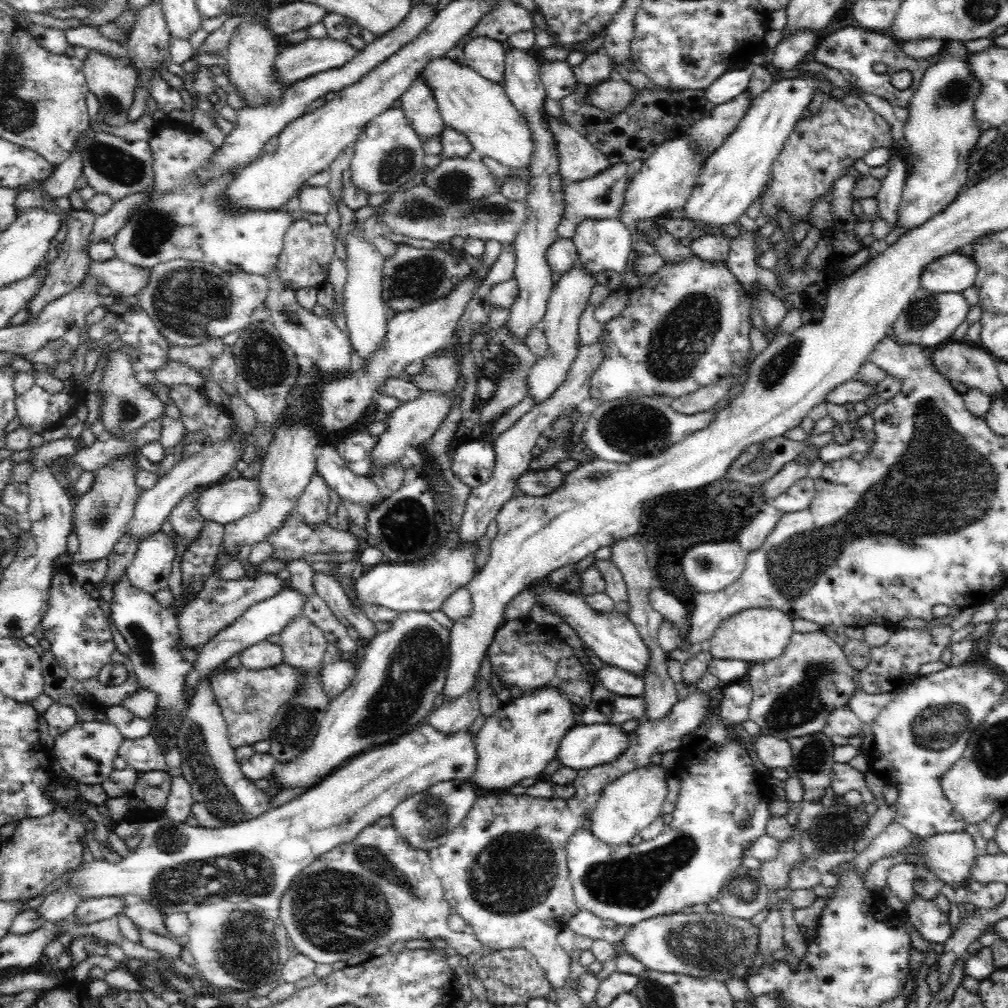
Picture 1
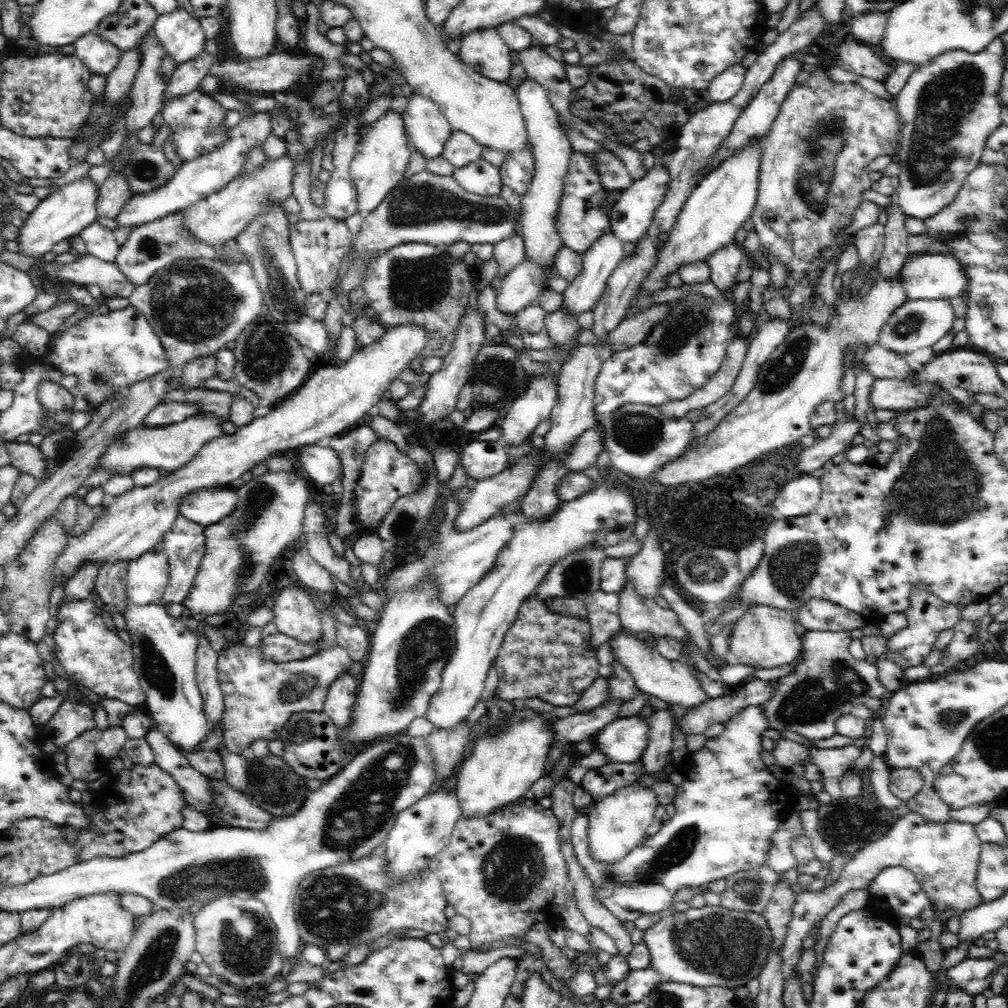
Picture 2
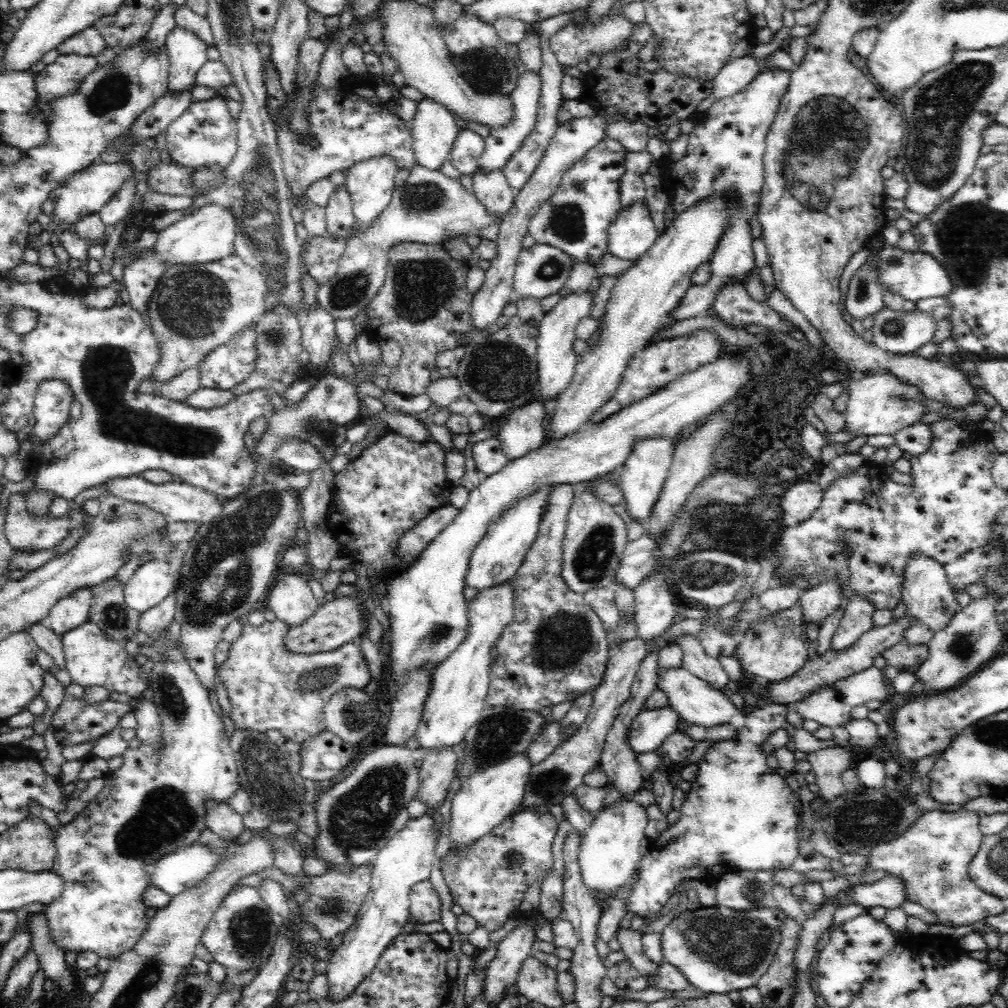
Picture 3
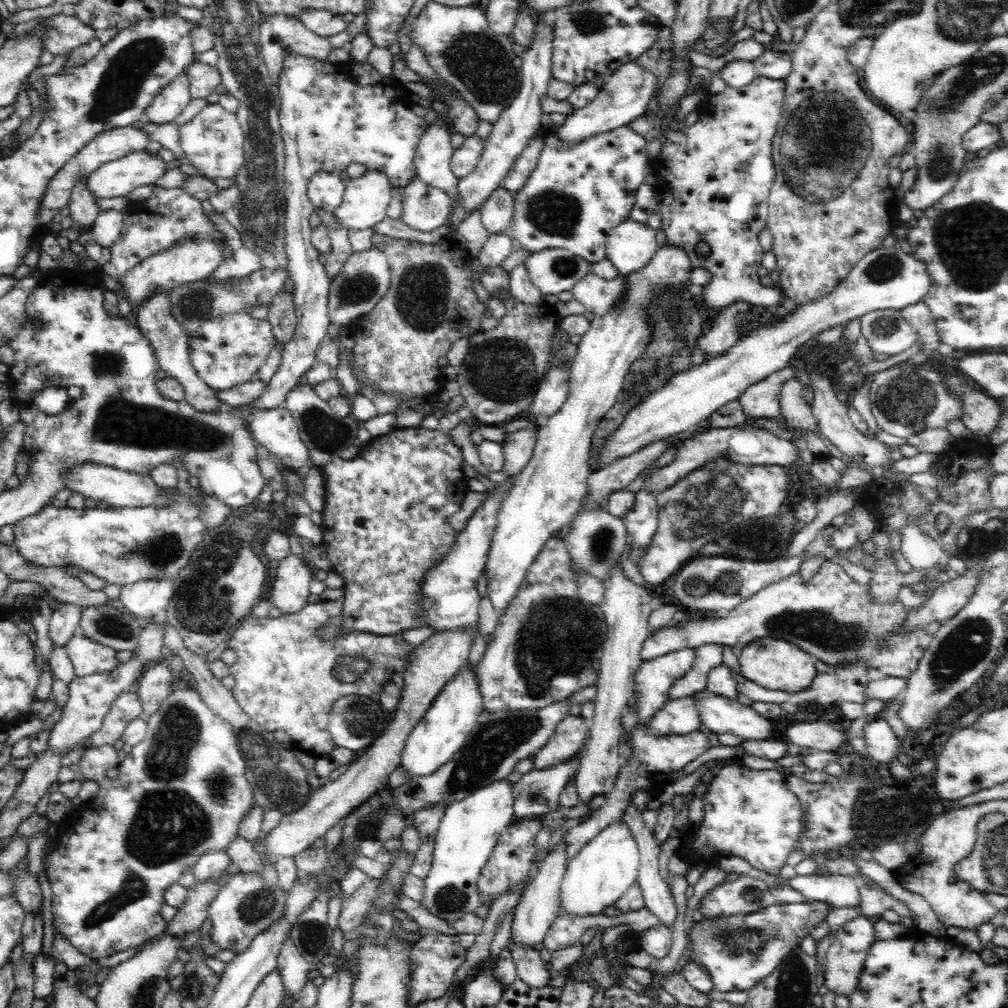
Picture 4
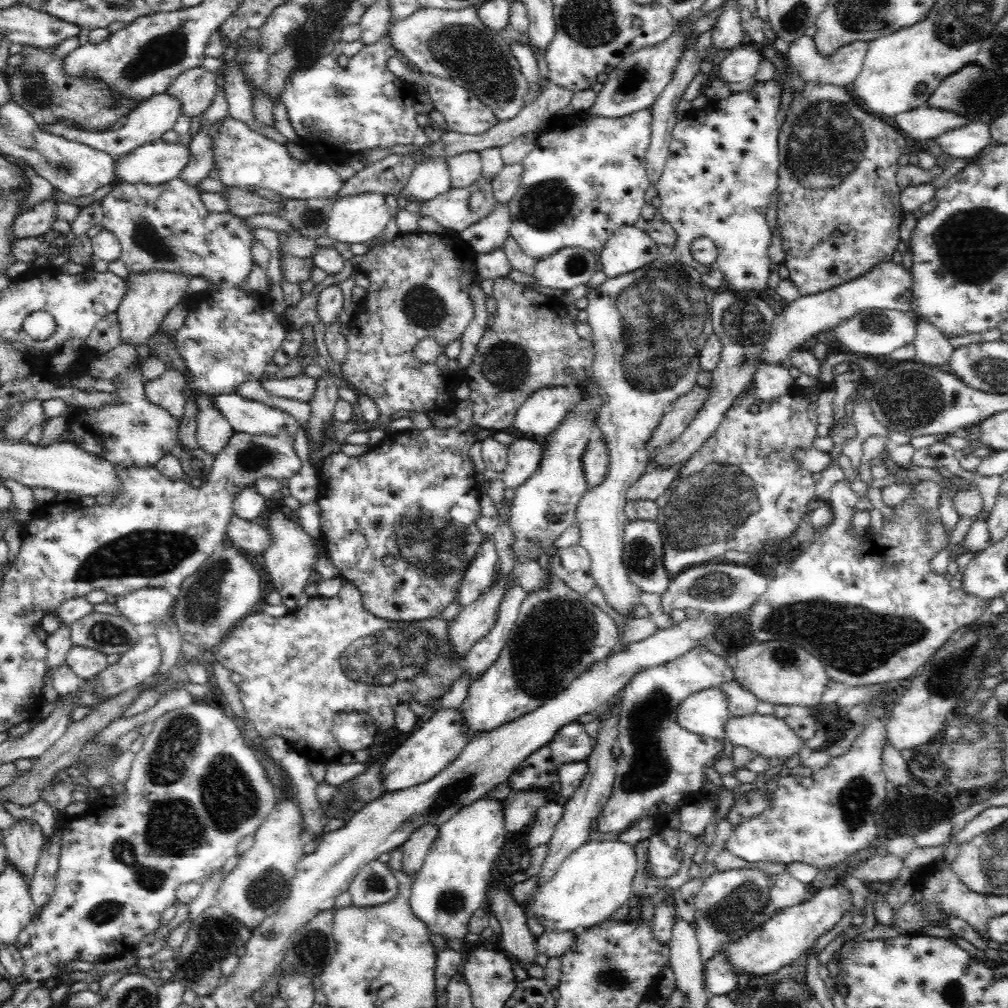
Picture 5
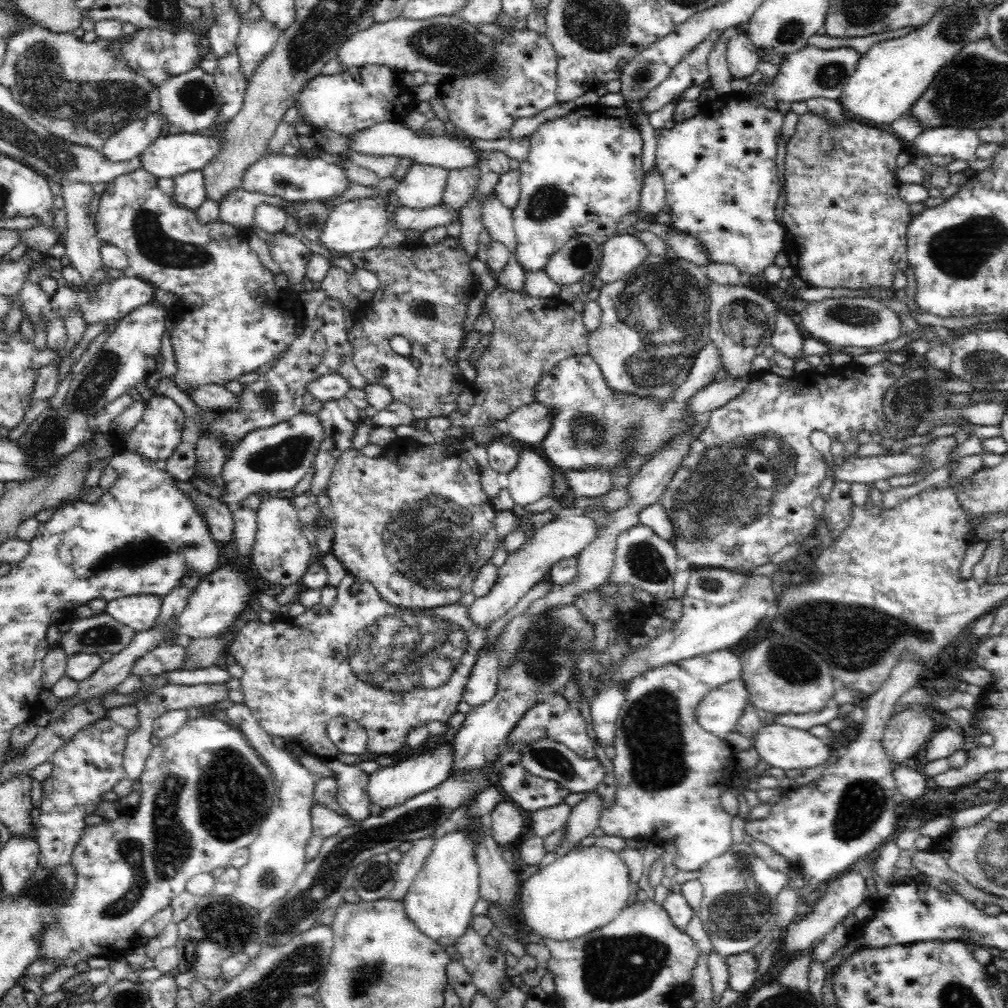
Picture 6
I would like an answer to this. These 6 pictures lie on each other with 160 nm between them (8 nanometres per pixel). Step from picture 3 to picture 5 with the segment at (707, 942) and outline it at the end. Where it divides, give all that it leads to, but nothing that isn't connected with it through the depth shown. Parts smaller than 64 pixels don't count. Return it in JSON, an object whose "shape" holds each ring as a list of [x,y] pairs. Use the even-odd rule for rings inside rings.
{"shape":[[[842,885],[826,886],[796,906],[777,909],[772,918],[760,924],[754,931],[734,943],[727,943],[706,964],[702,964],[704,990],[712,995],[727,995],[736,988],[738,975],[747,974],[749,978],[763,976],[769,978],[775,972],[791,965],[803,956],[806,950],[828,930],[832,930],[852,909],[852,897]]]}

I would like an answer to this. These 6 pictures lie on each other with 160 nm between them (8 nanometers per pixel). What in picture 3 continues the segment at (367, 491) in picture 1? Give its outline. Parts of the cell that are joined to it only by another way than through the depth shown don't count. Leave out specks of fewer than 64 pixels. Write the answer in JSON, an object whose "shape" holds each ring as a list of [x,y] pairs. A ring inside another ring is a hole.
{"shape":[[[286,441],[275,452],[275,459],[282,460],[286,466],[294,468],[296,472],[311,473],[321,467],[322,453],[312,444],[302,441]]]}

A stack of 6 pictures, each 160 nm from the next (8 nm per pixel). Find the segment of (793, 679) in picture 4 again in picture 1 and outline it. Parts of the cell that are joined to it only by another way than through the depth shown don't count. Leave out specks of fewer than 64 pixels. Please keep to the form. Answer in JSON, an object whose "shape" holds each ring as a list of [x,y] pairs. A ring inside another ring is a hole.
{"shape":[[[772,607],[750,608],[722,621],[705,649],[712,655],[712,659],[744,660],[747,664],[760,663],[780,656],[792,634],[792,620],[784,612]]]}

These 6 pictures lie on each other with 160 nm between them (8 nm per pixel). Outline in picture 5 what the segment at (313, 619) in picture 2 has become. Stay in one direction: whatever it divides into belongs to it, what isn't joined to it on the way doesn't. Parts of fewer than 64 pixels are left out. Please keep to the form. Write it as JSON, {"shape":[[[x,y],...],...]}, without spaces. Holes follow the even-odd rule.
{"shape":[[[268,512],[263,517],[265,526],[269,529],[270,544],[262,553],[268,574],[274,582],[275,591],[282,597],[282,605],[288,612],[297,609],[297,600],[306,594],[306,586],[315,577],[313,566],[316,562],[316,547],[312,544],[311,536],[304,532],[300,525],[282,517],[281,512]]]}

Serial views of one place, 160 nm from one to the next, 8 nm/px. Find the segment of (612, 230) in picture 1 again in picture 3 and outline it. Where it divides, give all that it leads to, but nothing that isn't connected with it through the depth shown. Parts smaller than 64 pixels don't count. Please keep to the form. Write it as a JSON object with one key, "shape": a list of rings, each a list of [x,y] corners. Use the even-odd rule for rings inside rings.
{"shape":[[[595,291],[571,292],[562,296],[561,300],[549,312],[545,313],[538,326],[537,336],[537,381],[540,382],[540,396],[542,400],[552,398],[564,391],[572,381],[575,366],[578,360],[572,351],[572,342],[576,336],[576,325],[582,318],[590,316],[590,307],[593,305]]]}

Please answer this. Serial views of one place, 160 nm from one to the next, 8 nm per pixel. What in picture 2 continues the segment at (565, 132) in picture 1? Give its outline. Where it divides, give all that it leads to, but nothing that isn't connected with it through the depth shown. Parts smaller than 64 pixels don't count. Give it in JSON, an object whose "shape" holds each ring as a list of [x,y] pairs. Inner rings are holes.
{"shape":[[[601,149],[587,154],[587,156],[593,160],[593,168],[598,174],[602,187],[610,194],[617,192],[620,195],[624,188],[628,187],[632,182],[633,179],[622,160],[613,156],[610,152]]]}

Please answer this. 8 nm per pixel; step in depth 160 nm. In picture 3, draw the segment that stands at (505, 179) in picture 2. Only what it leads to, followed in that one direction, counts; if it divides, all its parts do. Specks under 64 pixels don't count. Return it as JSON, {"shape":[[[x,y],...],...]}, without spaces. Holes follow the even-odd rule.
{"shape":[[[570,11],[560,13],[558,16],[550,16],[550,18],[546,18],[546,20],[540,22],[540,35],[538,36],[540,38],[540,48],[542,49],[542,68],[539,72],[541,90],[536,123],[531,134],[528,134],[527,140],[522,142],[522,146],[512,154],[509,162],[501,169],[501,172],[504,174],[514,196],[516,196],[519,190],[526,185],[526,182],[528,182],[528,180],[533,176],[533,173],[537,170],[538,164],[542,161],[544,152],[546,152],[548,146],[550,146],[550,142],[559,128],[557,122],[557,111],[559,110],[563,100],[561,93],[561,80],[565,72],[563,66],[558,62],[557,56],[549,46],[548,38],[561,28],[567,26],[572,22],[572,20],[573,13]]]}

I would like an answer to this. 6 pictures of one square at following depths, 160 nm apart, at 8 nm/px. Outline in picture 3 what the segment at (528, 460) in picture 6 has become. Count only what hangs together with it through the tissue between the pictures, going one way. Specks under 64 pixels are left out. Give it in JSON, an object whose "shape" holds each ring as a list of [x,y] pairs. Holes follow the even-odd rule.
{"shape":[[[542,399],[532,400],[507,413],[506,422],[497,430],[496,438],[509,460],[524,456],[546,441],[542,427],[545,417]]]}

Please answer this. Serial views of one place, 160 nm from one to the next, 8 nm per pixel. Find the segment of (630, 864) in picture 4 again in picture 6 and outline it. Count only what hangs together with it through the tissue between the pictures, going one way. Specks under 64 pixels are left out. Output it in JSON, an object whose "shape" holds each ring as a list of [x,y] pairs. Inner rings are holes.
{"shape":[[[605,846],[582,847],[557,858],[538,874],[530,876],[522,886],[522,896],[518,896],[518,908],[522,908],[524,922],[544,938],[552,940],[574,940],[587,935],[596,928],[606,926],[623,909],[628,907],[630,898],[630,871],[620,859],[619,853]]]}

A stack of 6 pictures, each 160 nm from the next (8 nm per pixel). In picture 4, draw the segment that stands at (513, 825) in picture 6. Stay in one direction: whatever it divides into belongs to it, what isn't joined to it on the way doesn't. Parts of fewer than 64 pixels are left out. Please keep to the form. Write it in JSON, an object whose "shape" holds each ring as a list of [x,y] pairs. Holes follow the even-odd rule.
{"shape":[[[578,752],[574,756],[568,756],[562,762],[554,762],[548,768],[542,768],[542,770],[534,768],[524,774],[524,776],[521,776],[520,780],[513,784],[515,795],[513,811],[516,820],[522,818],[542,818],[544,814],[557,810],[559,808],[559,794],[570,781],[574,781],[580,763],[581,752]]]}

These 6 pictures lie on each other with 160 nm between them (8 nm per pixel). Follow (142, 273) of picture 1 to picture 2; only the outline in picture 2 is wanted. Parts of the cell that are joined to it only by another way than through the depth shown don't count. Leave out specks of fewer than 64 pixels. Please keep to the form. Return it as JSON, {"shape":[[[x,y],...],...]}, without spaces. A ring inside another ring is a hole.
{"shape":[[[82,255],[79,260],[66,263],[63,266],[46,262],[46,283],[51,285],[53,280],[78,282],[82,285],[95,284],[100,286],[106,298],[120,296],[129,298],[136,288],[128,276],[118,268],[115,262],[106,262],[91,255]]]}

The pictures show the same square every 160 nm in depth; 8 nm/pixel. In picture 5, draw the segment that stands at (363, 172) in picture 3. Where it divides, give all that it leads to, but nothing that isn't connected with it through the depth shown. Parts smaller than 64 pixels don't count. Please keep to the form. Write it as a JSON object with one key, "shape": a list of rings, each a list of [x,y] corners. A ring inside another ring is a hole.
{"shape":[[[362,192],[339,197],[332,206],[327,235],[346,244],[368,243],[380,235],[391,214],[380,192]]]}

